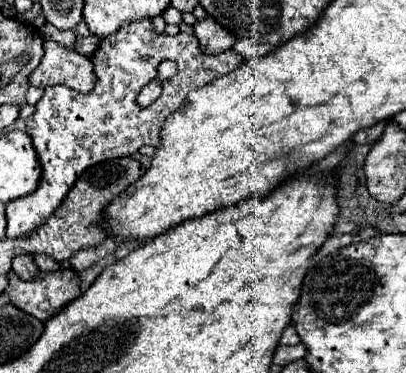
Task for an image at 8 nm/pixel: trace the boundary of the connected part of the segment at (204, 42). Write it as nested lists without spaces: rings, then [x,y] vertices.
[[[206,17],[202,21],[194,23],[194,35],[200,41],[200,49],[208,55],[226,51],[234,45],[234,35],[228,33],[222,25],[218,25],[212,17]]]

